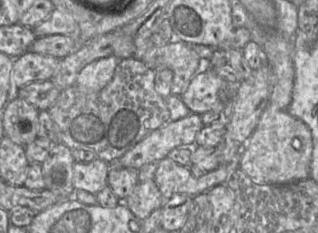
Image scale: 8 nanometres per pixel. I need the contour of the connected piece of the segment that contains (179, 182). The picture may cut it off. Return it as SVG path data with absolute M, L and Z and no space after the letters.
M246 144L240 146L239 152L235 154L228 164L221 164L217 169L196 177L189 167L182 166L170 158L158 162L154 182L165 199L174 195L186 194L194 196L210 188L223 184L226 179L239 168L241 154Z

